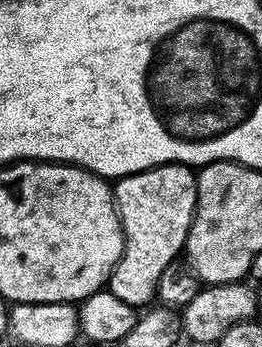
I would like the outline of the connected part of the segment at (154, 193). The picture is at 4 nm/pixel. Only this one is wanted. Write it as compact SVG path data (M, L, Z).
M184 164L153 166L150 170L116 179L113 201L117 203L117 214L121 218L125 247L107 289L128 306L145 308L150 305L149 301L158 297L157 285L164 270L176 263L185 249L197 207L197 176Z

